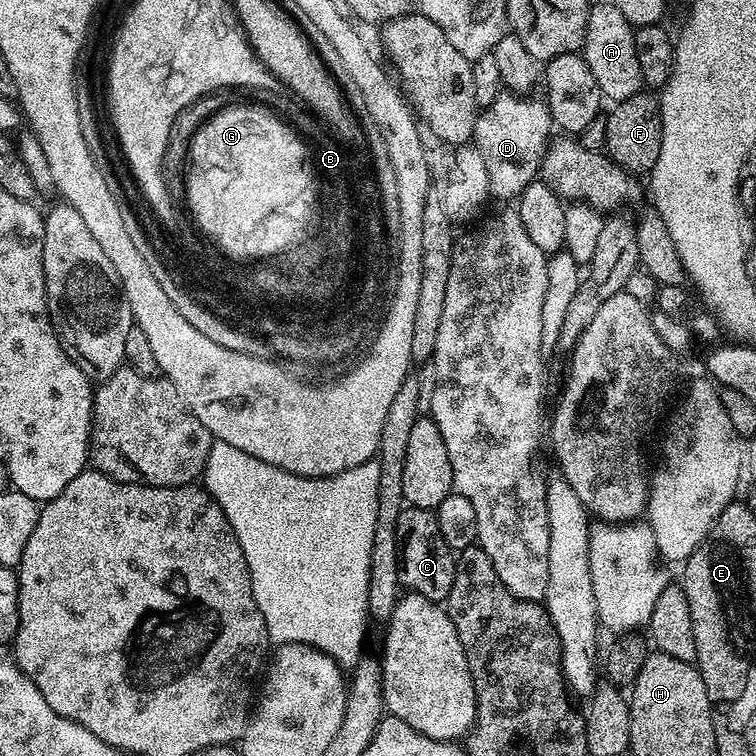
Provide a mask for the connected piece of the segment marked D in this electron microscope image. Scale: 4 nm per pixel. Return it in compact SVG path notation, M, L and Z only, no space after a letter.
M501 94L476 117L471 143L485 163L491 195L500 200L519 197L520 191L537 179L540 163L548 152L551 132L554 132L547 103L543 99L528 99L532 98L524 94Z

